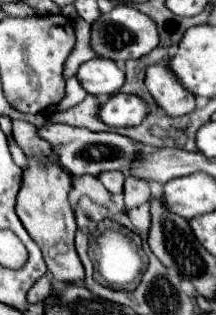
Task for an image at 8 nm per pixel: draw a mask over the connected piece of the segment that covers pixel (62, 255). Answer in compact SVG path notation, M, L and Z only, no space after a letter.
M29 160L29 168L23 174L23 188L17 196L17 216L21 216L21 224L41 248L47 270L53 280L61 280L63 284L83 282L85 272L83 264L75 252L75 216L73 208L67 200L71 190L69 176L57 164L43 164L39 160Z

